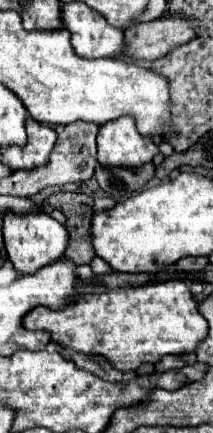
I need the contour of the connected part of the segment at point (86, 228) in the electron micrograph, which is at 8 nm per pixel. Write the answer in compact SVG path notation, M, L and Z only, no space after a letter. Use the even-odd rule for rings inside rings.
M52 193L48 199L50 207L60 209L66 215L66 231L70 235L70 243L66 249L66 257L74 259L74 263L90 263L96 257L92 247L92 217L94 217L94 199L84 193Z

